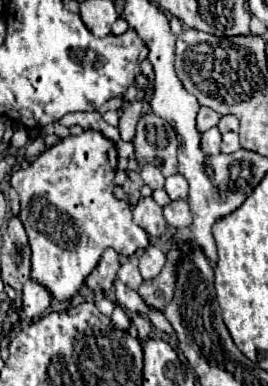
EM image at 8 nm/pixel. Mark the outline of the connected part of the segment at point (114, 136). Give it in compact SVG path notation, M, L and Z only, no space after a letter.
M90 111L90 113L68 113L60 119L60 125L72 127L72 125L80 125L82 129L96 129L100 131L104 137L108 137L110 141L120 141L120 133L116 127L110 127L102 115L98 111Z

